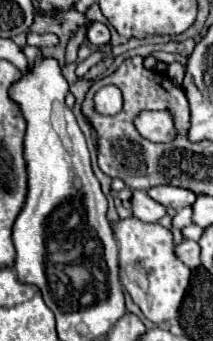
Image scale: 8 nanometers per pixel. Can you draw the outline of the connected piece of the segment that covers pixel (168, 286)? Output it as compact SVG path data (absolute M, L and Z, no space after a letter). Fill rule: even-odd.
M134 216L112 222L112 230L120 246L120 282L124 290L132 296L134 304L154 324L176 318L192 270L176 258L172 232L160 224L140 222Z

